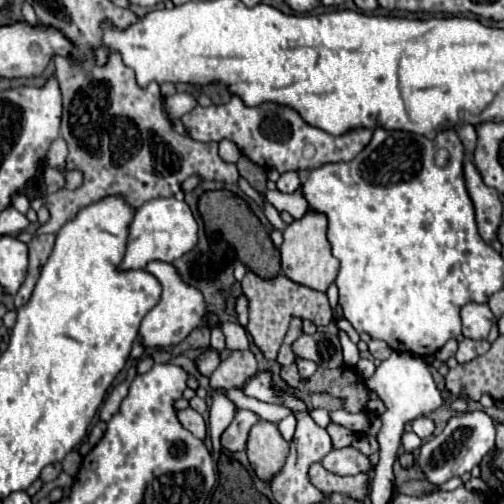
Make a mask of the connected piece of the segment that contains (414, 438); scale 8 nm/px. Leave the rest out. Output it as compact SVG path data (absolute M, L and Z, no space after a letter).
M410 431L403 434L401 443L407 452L412 452L419 449L421 446L421 439L413 431Z

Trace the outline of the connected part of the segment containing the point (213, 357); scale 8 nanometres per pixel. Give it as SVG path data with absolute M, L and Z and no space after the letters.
M208 348L194 362L196 362L196 370L200 376L210 376L216 370L216 366L220 364L220 354L216 350Z

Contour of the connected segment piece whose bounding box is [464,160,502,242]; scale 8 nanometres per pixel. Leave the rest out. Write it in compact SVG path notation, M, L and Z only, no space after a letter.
M470 160L464 162L464 180L474 202L478 232L486 242L490 242L496 238L496 230L502 220L502 204L498 200L498 192L482 182L480 172Z

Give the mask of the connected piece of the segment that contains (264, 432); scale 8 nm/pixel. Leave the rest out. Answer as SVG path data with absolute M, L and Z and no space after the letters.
M260 422L250 430L246 450L248 450L248 460L258 478L270 484L276 472L280 472L280 468L286 464L288 442L280 436L276 424Z

